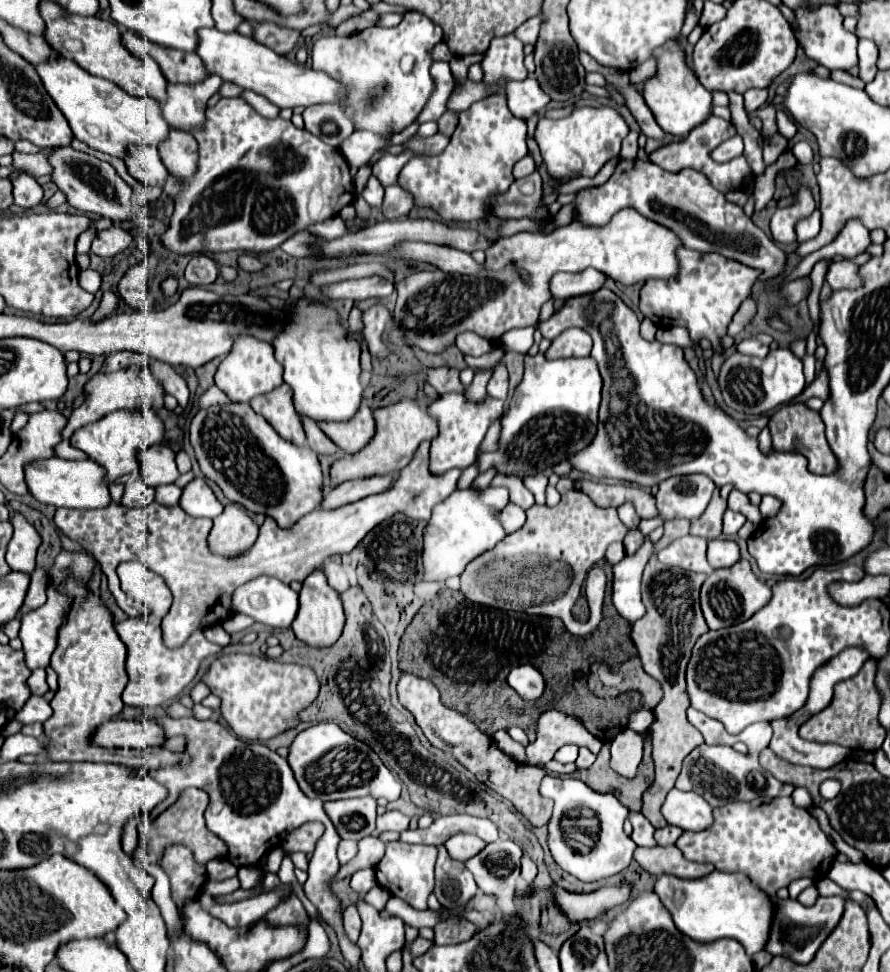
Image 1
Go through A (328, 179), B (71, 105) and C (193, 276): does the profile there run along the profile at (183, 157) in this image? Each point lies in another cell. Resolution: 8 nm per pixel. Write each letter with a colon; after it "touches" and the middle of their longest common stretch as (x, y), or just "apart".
A: touches (195, 164)
B: touches (164, 137)
C: apart

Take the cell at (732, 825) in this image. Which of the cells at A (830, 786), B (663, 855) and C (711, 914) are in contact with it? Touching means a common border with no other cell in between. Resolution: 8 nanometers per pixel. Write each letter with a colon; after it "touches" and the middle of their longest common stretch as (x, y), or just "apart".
A: apart
B: touches (693, 861)
C: touches (749, 877)

